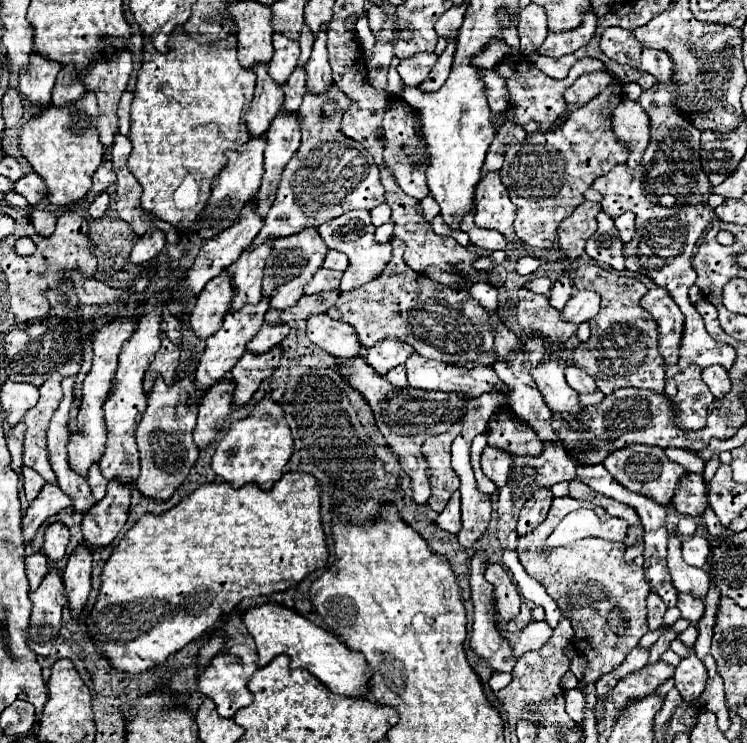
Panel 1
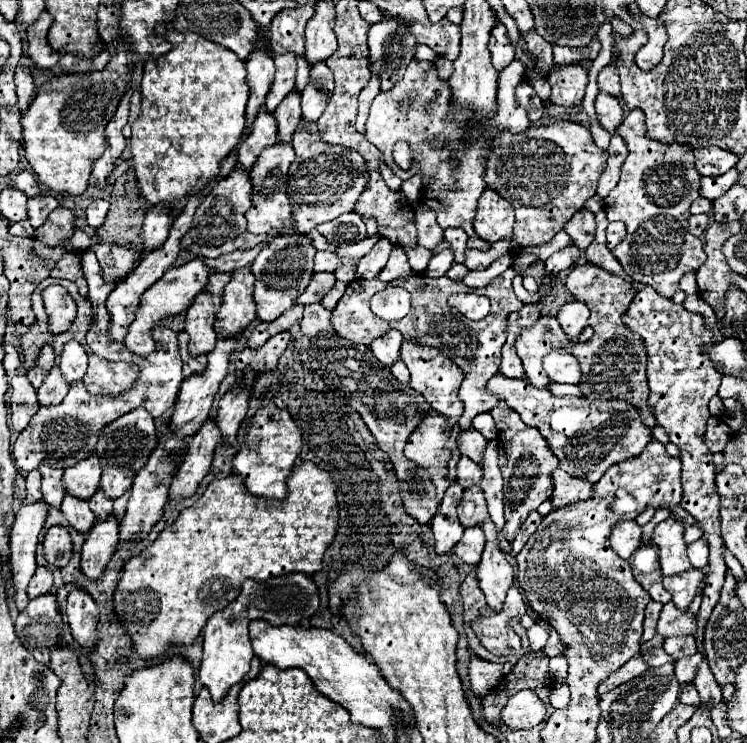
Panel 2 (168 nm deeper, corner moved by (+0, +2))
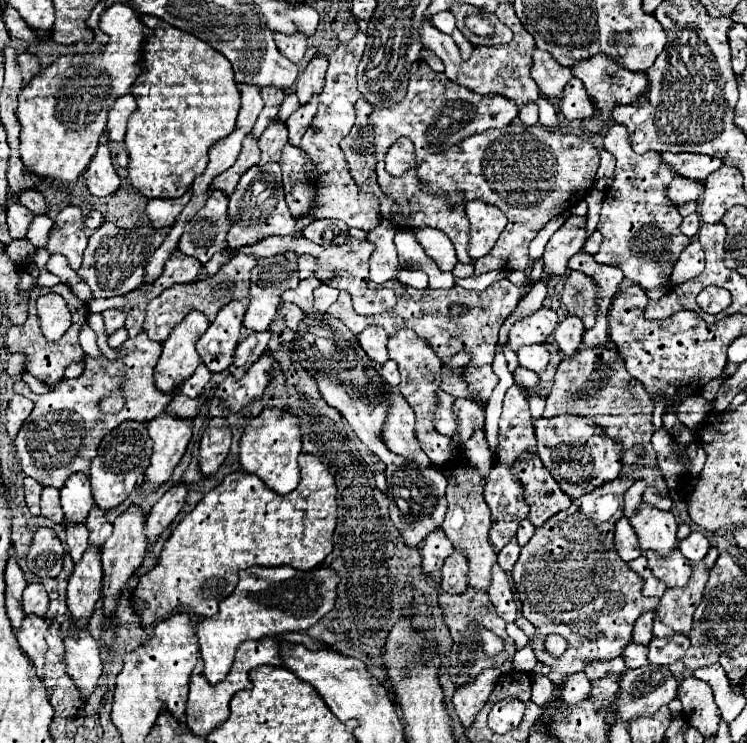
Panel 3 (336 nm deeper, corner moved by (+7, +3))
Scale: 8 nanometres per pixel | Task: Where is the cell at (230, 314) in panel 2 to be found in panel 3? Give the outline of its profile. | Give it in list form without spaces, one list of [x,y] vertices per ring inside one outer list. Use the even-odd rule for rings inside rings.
[[[248,297],[234,299],[224,305],[208,331],[196,343],[196,349],[210,371],[226,371],[234,361],[234,349],[240,339],[242,317],[248,307]]]

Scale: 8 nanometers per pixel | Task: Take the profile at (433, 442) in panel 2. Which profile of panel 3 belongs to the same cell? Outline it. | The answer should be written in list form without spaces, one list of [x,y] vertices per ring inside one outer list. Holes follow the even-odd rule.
[[[390,389],[390,411],[388,411],[388,421],[384,425],[384,443],[392,453],[406,457],[420,467],[428,467],[432,465],[432,461],[420,449],[414,427],[416,427],[416,417],[412,413],[412,407],[408,405],[408,401],[404,401],[398,389],[394,391]]]

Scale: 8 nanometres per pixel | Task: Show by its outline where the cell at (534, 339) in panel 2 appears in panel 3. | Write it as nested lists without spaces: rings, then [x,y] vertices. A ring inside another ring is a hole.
[[[542,307],[536,313],[532,313],[532,317],[526,317],[524,321],[512,325],[508,335],[508,347],[512,351],[518,351],[524,345],[546,343],[548,337],[554,333],[556,325],[558,325],[558,315],[552,309]]]

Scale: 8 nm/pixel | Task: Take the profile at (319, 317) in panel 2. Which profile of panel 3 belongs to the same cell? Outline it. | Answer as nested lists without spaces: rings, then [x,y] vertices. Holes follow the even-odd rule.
[[[284,303],[280,311],[282,311],[282,315],[284,315],[286,327],[290,327],[292,331],[296,331],[298,323],[304,319],[304,313],[302,313],[302,311],[300,311],[296,305],[292,305],[292,303]]]

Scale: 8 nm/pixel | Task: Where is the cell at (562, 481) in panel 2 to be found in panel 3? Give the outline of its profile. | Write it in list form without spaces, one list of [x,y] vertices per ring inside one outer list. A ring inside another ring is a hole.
[[[538,455],[520,457],[520,461],[516,461],[516,477],[524,481],[526,501],[530,505],[528,519],[534,523],[534,527],[540,527],[546,519],[572,505],[572,499],[562,493],[560,485],[542,465]]]

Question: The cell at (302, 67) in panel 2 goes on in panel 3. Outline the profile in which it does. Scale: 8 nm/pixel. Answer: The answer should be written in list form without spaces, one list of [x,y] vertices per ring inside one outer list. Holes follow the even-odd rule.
[[[294,91],[286,93],[286,97],[284,97],[282,105],[280,105],[278,119],[280,119],[280,121],[286,121],[286,117],[290,117],[290,115],[296,111],[296,107],[298,107],[298,105],[300,105],[300,103],[298,103],[298,97],[296,97],[296,93],[294,93]]]

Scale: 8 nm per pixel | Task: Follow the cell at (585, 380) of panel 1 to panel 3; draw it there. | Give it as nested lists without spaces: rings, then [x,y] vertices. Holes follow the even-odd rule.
[[[530,345],[530,347],[520,349],[518,361],[526,369],[542,373],[548,367],[548,363],[550,363],[550,355],[552,353],[548,351],[548,345]]]

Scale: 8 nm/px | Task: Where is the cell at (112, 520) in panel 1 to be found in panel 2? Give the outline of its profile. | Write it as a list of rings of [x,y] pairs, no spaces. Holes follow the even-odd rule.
[[[111,516],[103,522],[97,520],[95,526],[91,528],[91,532],[87,534],[83,552],[81,552],[81,572],[89,580],[101,580],[101,576],[117,548],[117,542],[119,542],[117,528],[119,528],[119,524],[117,524],[115,516]]]

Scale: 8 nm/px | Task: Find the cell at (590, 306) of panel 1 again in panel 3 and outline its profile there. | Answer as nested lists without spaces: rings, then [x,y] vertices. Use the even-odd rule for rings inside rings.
[[[568,315],[554,331],[558,349],[566,355],[574,355],[574,351],[582,345],[582,333],[584,333],[584,325],[582,325],[580,317]]]

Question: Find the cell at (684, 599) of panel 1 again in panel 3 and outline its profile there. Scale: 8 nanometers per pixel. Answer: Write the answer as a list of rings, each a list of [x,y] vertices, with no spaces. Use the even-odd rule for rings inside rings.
[[[676,551],[666,563],[660,561],[654,553],[648,553],[648,567],[656,579],[660,579],[666,587],[684,587],[692,575],[690,561],[682,557],[680,551]]]

